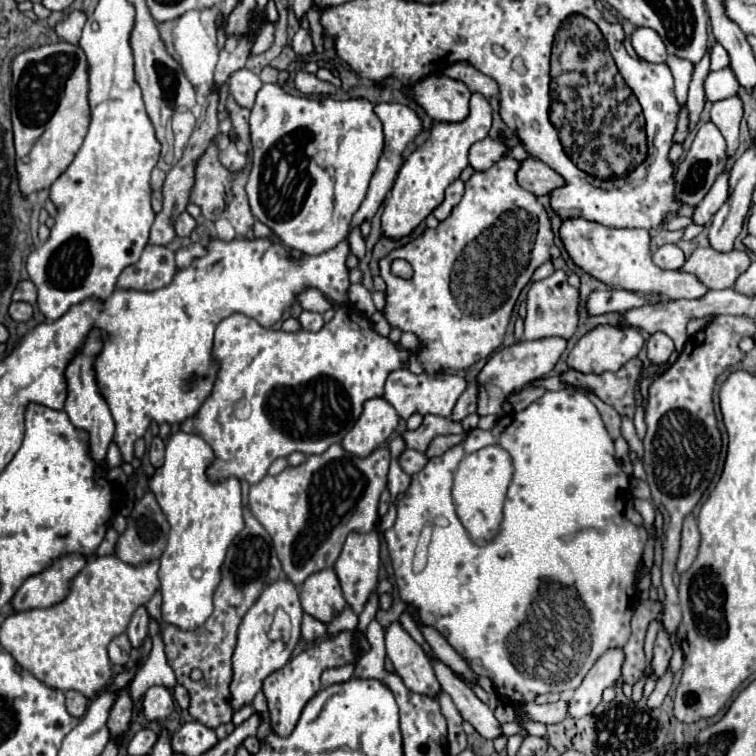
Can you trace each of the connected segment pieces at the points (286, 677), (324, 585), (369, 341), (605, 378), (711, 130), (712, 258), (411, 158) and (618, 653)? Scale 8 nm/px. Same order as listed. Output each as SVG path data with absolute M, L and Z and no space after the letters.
M343 631L335 637L325 637L311 651L303 651L299 657L293 657L285 667L277 669L263 681L263 693L265 693L267 705L269 705L271 727L279 737L289 737L291 731L295 729L305 703L321 689L321 681L319 681L321 673L329 667L341 667L341 665L355 661L355 653L353 653L355 635L357 635L355 631L349 631L349 633Z
M323 569L311 575L303 583L299 599L303 611L321 623L331 623L347 605L333 569Z
M339 305L335 317L321 331L275 331L261 327L255 319L235 313L223 319L215 329L211 357L219 363L217 379L211 395L199 407L197 415L181 425L183 431L195 433L213 449L213 461L207 467L207 477L217 483L227 477L237 477L249 485L259 483L269 465L277 457L287 457L293 451L319 455L329 445L341 443L347 429L355 425L363 411L363 403L383 395L385 379L391 371L407 367L409 351L393 345L387 337L375 333L367 317L359 317L353 307Z
M635 357L615 373L605 371L601 375L595 375L595 373L581 373L575 369L567 369L565 373L561 373L561 381L593 391L601 401L611 405L621 417L631 419L635 413L633 389L641 369L643 369L643 363L639 357Z
M707 121L707 123L703 123L699 127L697 135L691 141L689 151L685 153L683 161L677 167L677 173L675 173L675 199L679 199L681 203L687 203L687 205L695 207L707 195L707 191L711 189L715 177L721 171L725 171L725 165L727 165L725 139L723 139L721 131L711 121Z
M695 249L679 271L693 273L707 289L729 289L735 279L749 267L745 251L717 253L715 249Z
M473 93L471 101L469 101L469 115L459 121L459 123L433 123L431 127L431 135L415 147L415 151L411 151L407 155L407 159L403 161L391 195L385 201L385 209L383 209L383 217L381 217L381 227L383 233L391 239L399 239L409 235L441 201L443 201L443 193L447 189L447 185L451 185L461 171L469 165L467 155L469 155L469 147L481 139L487 137L491 129L491 105L487 101L487 97L483 97L481 93Z
M609 649L595 661L595 665L585 675L583 683L575 689L575 693L569 701L571 717L589 715L599 705L603 689L613 687L615 681L621 677L623 661L625 661L623 649Z

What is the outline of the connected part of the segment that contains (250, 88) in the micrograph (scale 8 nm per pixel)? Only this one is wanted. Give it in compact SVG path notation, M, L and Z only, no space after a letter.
M239 69L229 77L229 91L241 107L253 107L255 95L261 89L261 85L261 79L247 69Z

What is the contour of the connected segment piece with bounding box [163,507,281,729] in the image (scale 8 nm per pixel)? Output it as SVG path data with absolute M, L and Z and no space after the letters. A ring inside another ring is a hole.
M243 507L243 531L233 539L227 549L227 557L221 565L221 581L213 593L213 613L211 617L193 631L183 631L175 625L165 625L163 643L167 663L173 667L177 675L177 683L181 683L191 697L189 715L203 723L209 729L215 729L223 723L229 723L233 717L233 709L229 705L229 683L231 683L231 655L235 649L235 635L243 615L249 607L259 599L261 591L281 579L281 563L273 549L271 537L263 529L263 525L253 517L249 507ZM191 669L201 669L203 679L191 681Z

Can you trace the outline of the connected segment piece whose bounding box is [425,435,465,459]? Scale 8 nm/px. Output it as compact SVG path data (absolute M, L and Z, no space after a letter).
M437 435L437 437L429 443L425 455L427 455L429 459L431 459L431 457L439 457L439 455L443 455L443 451L447 451L447 449L451 449L455 443L463 441L463 437L465 437L465 435Z

